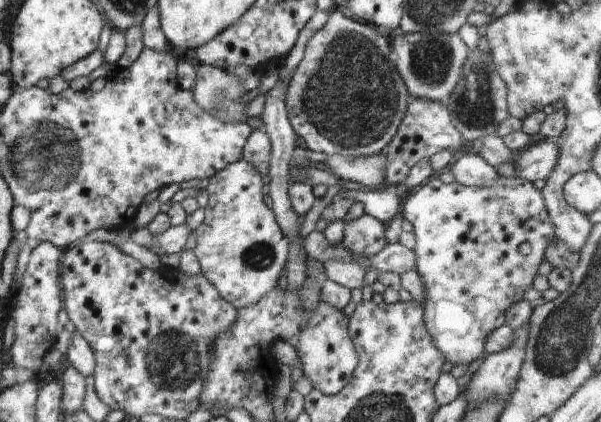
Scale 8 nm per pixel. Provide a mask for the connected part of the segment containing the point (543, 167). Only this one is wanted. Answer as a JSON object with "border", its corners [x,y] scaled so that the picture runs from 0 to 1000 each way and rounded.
{"border":[[[925,327],[900,329],[895,344],[885,344],[870,355],[860,386],[855,389],[862,422],[882,429],[885,436],[897,424],[910,424],[923,396],[930,372],[930,346]]]}

